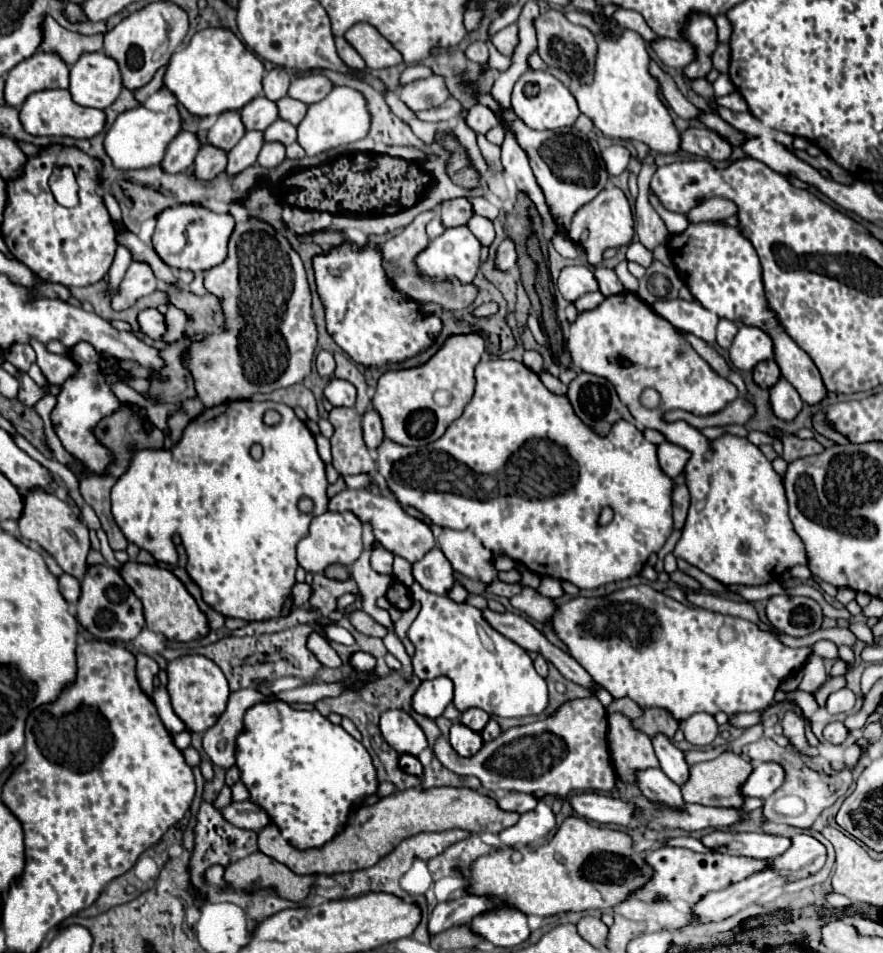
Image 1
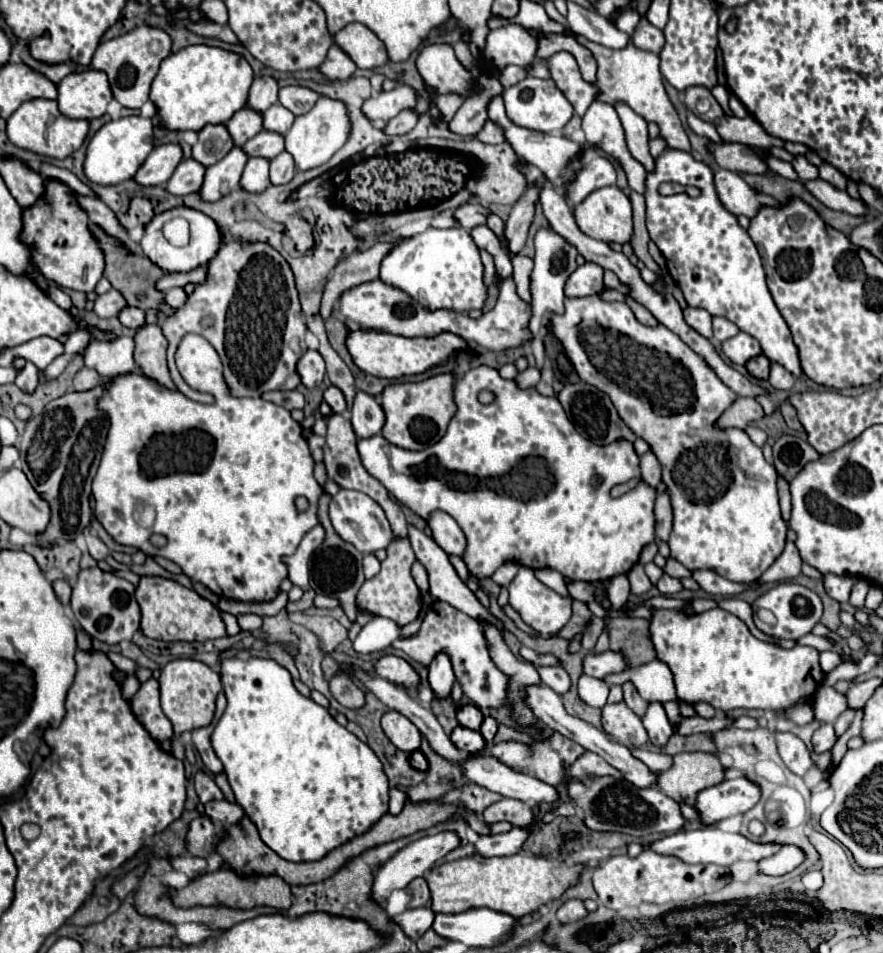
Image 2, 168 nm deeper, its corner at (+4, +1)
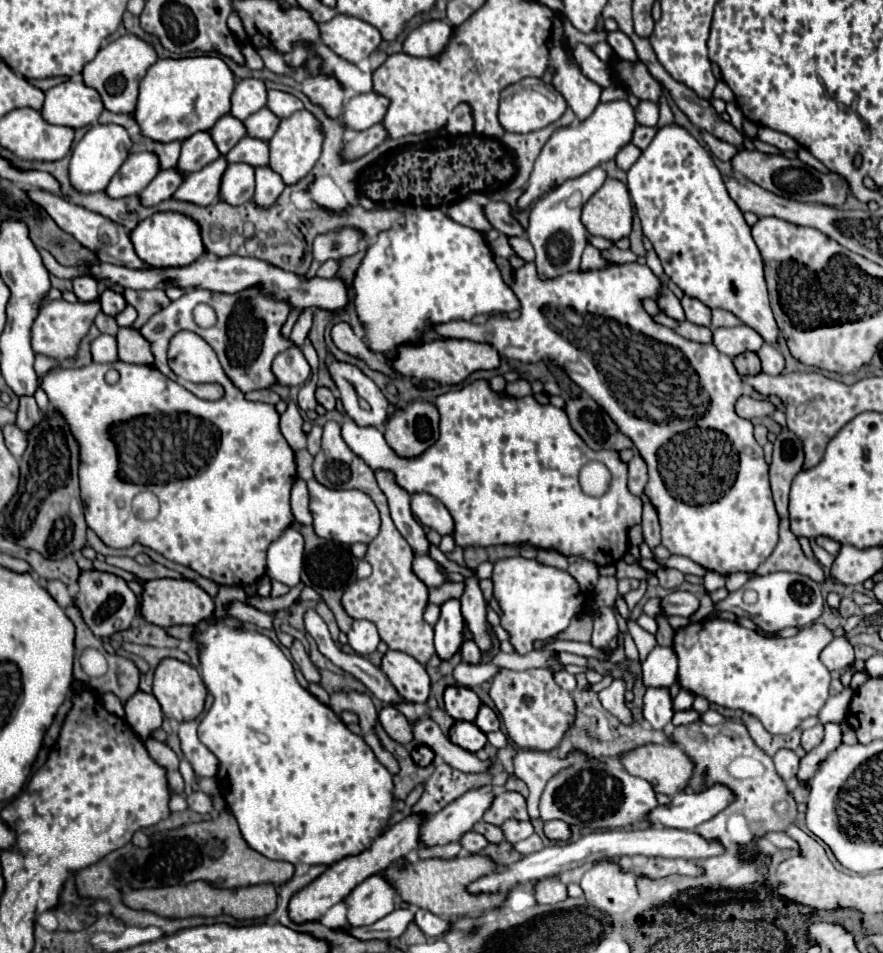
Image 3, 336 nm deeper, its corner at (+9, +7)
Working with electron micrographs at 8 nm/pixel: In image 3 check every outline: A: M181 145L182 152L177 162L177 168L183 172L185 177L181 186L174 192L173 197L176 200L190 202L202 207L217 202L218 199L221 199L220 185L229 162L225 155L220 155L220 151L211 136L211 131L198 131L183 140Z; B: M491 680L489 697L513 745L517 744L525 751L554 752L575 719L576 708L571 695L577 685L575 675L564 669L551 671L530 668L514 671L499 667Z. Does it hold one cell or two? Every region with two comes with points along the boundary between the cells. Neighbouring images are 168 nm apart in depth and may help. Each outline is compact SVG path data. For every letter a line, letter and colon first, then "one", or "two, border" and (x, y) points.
A: two, border (220, 156), (202, 167), (185, 175)
B: two, border (553, 671), (553, 679), (570, 693)

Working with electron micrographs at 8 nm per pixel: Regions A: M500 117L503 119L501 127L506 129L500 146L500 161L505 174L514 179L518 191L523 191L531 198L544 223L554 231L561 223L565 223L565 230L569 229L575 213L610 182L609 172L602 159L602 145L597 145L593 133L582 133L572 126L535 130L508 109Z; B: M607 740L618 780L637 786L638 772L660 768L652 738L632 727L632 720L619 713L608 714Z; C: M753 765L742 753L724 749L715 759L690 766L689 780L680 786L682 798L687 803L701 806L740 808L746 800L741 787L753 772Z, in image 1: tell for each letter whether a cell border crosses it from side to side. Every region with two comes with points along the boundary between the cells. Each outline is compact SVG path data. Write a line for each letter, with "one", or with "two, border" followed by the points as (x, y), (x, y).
A: two, border (502, 120), (513, 131), (516, 141), (525, 153), (548, 212), (557, 226)
B: one
C: one

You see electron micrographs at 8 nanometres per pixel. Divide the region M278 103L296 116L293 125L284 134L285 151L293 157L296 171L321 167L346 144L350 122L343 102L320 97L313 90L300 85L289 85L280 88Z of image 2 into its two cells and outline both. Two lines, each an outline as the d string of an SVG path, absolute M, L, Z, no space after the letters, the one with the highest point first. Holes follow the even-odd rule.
M300 85L282 87L278 93L278 103L296 117L307 114L319 98L319 94Z
M320 97L315 106L301 116L295 117L293 125L284 134L285 151L293 157L296 171L321 167L335 155L349 138L350 122L344 103Z

